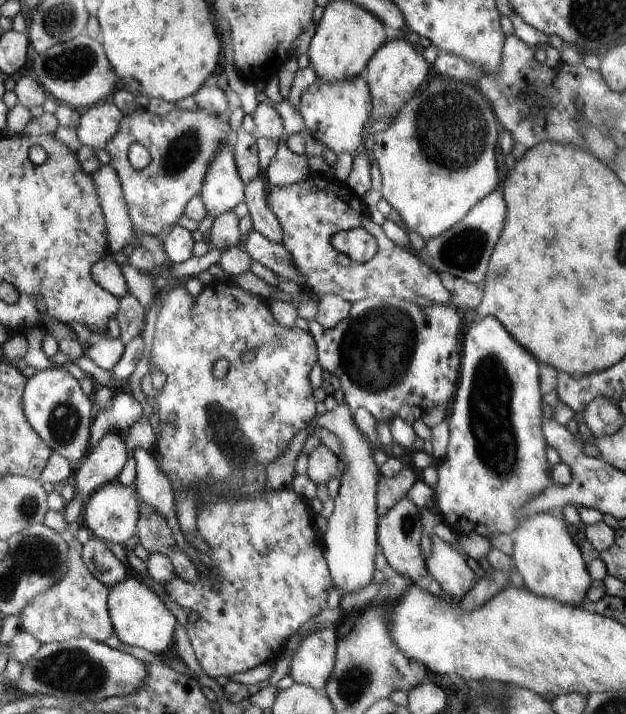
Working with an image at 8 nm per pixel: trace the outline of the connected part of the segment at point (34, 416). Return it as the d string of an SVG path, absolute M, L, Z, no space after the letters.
M65 366L38 371L28 379L22 397L23 411L36 434L75 467L84 460L89 450L89 438L94 418L93 397L84 394L80 383Z

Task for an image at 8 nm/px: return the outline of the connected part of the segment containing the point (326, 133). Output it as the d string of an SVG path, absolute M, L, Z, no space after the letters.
M364 75L326 84L316 79L306 91L302 91L299 113L307 131L333 153L348 152L354 159L366 151L364 147L364 122L370 116L372 97Z

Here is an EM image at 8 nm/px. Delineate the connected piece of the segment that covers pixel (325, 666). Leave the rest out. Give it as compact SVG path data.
M326 624L302 638L299 649L292 653L288 675L296 684L311 686L326 694L325 686L335 667L337 653L336 628Z

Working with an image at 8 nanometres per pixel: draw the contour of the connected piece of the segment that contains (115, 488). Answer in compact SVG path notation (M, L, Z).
M114 481L90 495L83 509L84 522L86 522L92 536L98 537L102 541L112 540L112 542L123 546L131 536L134 536L140 511L138 509L140 499L135 489L134 485L127 486Z

